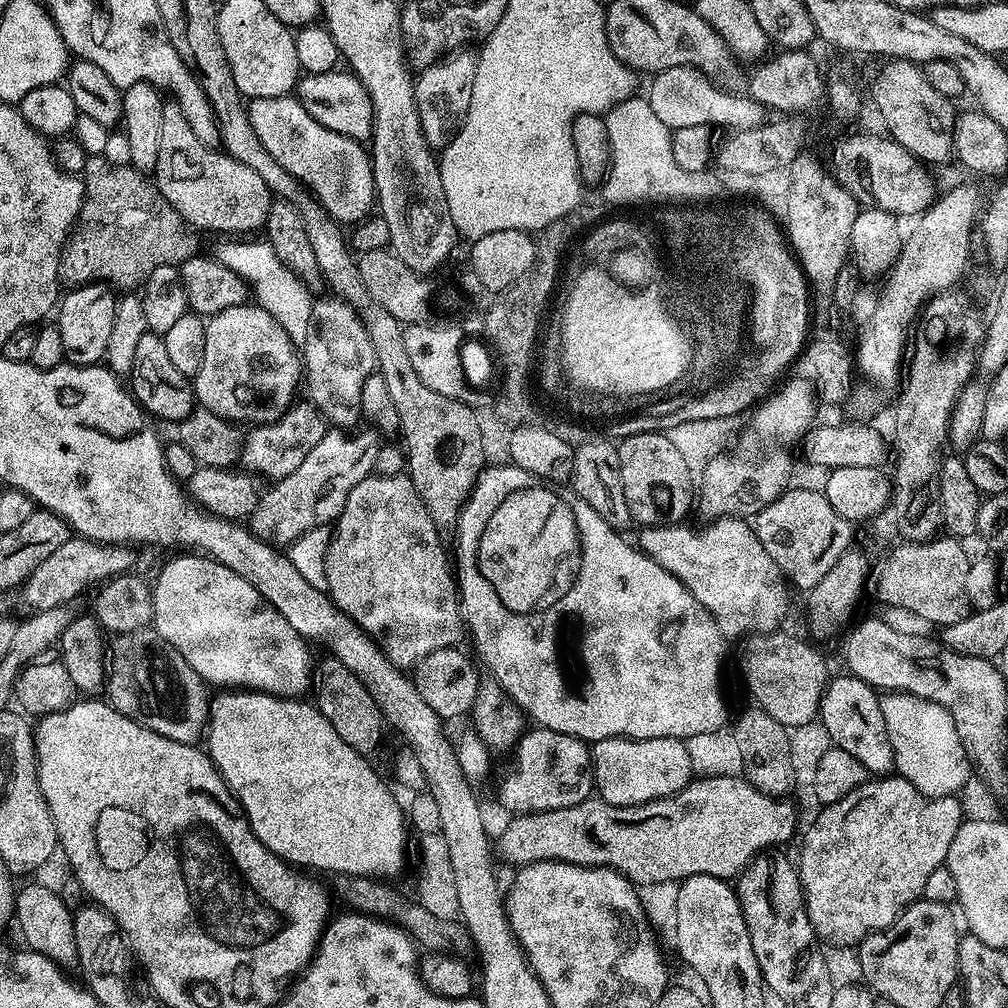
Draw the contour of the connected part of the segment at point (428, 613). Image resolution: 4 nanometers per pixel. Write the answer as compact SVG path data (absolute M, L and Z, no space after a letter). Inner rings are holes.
M407 474L399 476L367 476L346 498L342 514L334 522L332 541L324 559L327 593L360 629L402 670L420 657L439 648L459 645L466 625L460 615L458 584L453 569L444 561L441 529L430 518L418 490Z

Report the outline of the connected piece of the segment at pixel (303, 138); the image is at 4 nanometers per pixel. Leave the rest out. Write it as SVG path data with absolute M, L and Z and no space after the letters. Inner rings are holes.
M292 94L249 99L247 105L250 126L254 126L262 146L320 201L333 220L356 226L373 211L377 199L372 157L361 141L322 126Z

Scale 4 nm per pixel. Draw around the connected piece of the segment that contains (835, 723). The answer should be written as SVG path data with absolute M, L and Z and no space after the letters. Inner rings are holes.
M843 674L829 679L824 689L824 697L820 703L819 723L824 723L828 736L835 747L846 750L846 754L854 754L858 762L873 777L883 778L893 771L896 759L892 743L886 730L886 718L882 718L880 709L881 697L872 685L857 676Z

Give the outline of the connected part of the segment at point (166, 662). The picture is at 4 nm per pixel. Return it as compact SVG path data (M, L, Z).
M151 627L119 633L113 640L106 660L107 703L174 742L196 744L208 726L210 695L205 680Z

